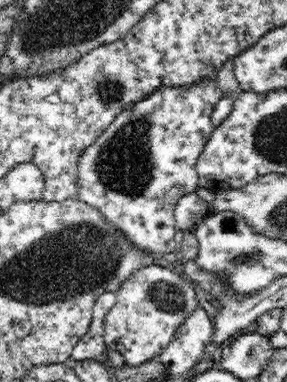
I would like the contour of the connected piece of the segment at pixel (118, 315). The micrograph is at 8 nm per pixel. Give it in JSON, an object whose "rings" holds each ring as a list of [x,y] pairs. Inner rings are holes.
{"rings":[[[149,267],[137,268],[125,283],[115,293],[116,303],[105,316],[104,340],[109,351],[119,352],[125,358],[125,364],[129,366],[140,365],[148,360],[159,358],[159,355],[169,345],[169,342],[177,333],[178,327],[198,308],[198,301],[192,285],[185,283],[178,271],[169,268]]]}

